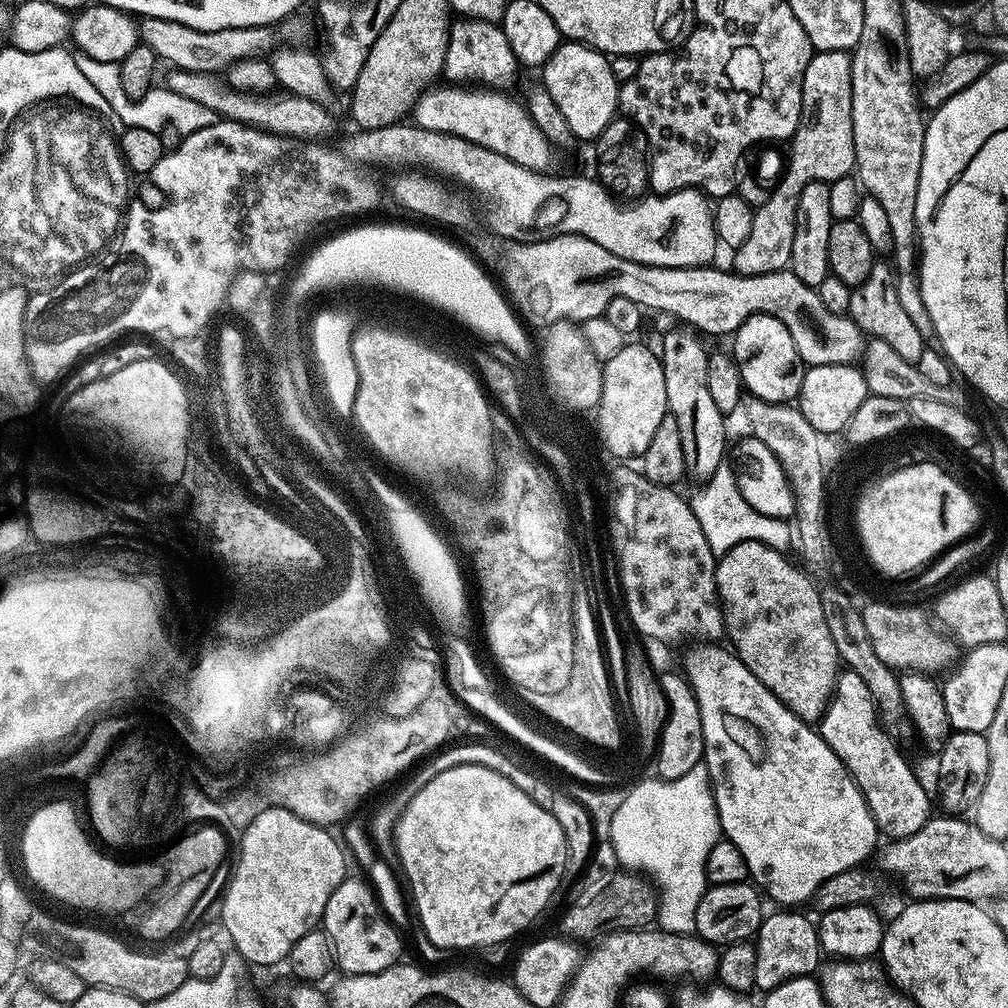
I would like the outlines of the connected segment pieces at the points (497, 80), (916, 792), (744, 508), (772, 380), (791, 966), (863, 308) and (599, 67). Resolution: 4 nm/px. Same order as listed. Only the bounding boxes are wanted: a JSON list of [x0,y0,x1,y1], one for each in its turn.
[[443,18,518,90],[818,670,934,841],[689,466,794,558],[731,316,806,404],[754,910,822,990],[847,263,926,364],[542,42,620,141]]

